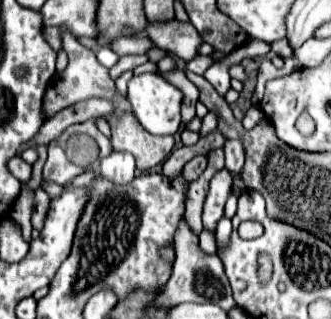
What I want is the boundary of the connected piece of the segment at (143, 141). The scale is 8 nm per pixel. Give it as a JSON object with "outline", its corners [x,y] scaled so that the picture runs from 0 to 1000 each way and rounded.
{"outline":[[[396,354],[347,361],[335,392],[341,473],[384,473],[408,492],[420,536],[450,536],[492,511],[523,473],[523,429],[468,429],[444,417]]]}

